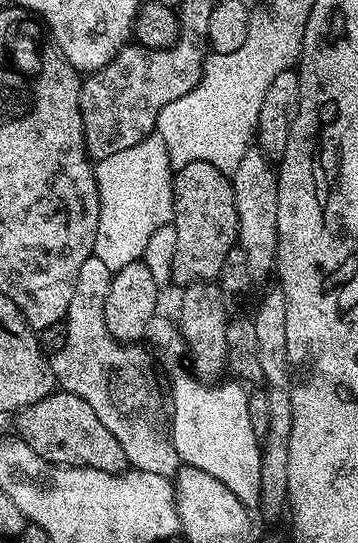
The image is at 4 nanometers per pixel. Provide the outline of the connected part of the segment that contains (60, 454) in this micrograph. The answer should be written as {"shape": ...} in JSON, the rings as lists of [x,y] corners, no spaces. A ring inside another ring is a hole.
{"shape":[[[54,390],[49,396],[45,396],[39,402],[22,408],[16,413],[16,435],[35,454],[52,464],[63,464],[71,468],[94,468],[104,472],[126,471],[127,461],[119,442],[107,432],[103,423],[95,416],[95,411],[73,393],[62,390]]]}

